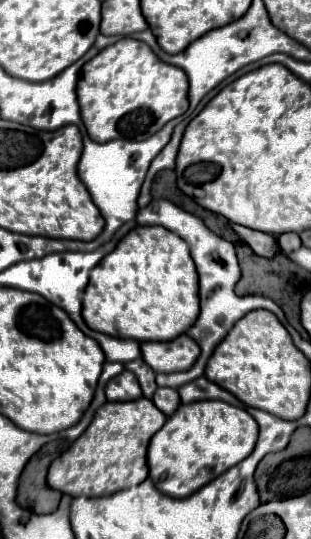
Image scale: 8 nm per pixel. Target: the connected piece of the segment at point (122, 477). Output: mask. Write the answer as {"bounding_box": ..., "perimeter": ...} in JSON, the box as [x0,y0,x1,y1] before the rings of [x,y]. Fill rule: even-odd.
{"bounding_box":[47,397,165,497],"perimeter":[[[139,397],[125,403],[105,403],[97,409],[87,431],[57,459],[53,459],[47,485],[71,497],[101,497],[139,485],[149,475],[147,445],[157,429],[163,427],[165,415],[155,409],[151,399]]]}

